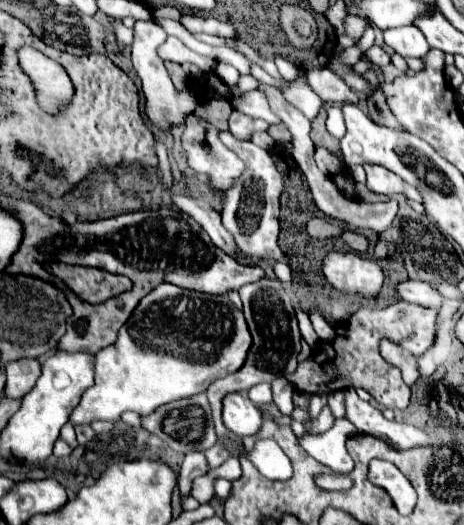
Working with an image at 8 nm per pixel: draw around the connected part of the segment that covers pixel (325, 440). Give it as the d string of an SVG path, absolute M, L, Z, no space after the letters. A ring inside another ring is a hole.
M340 418L334 422L334 426L318 436L304 436L300 438L300 446L314 456L318 462L326 464L338 474L348 474L354 468L354 462L346 450L346 440L356 434L356 426L348 422L348 418Z

